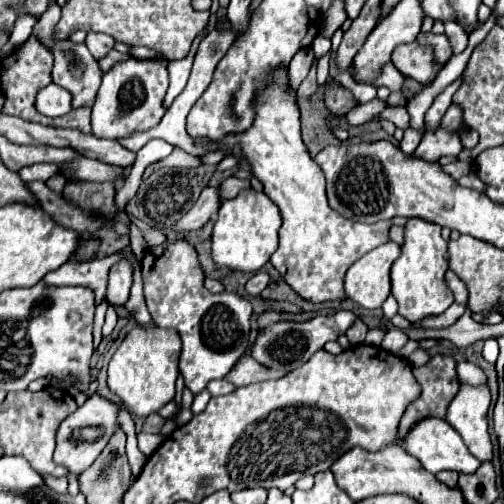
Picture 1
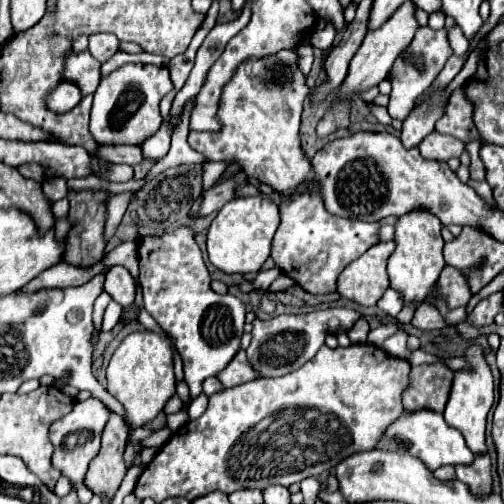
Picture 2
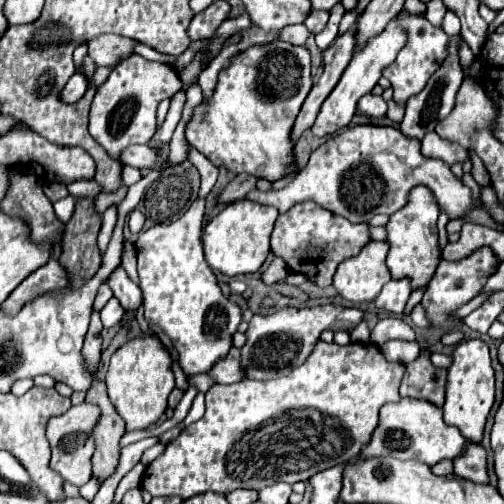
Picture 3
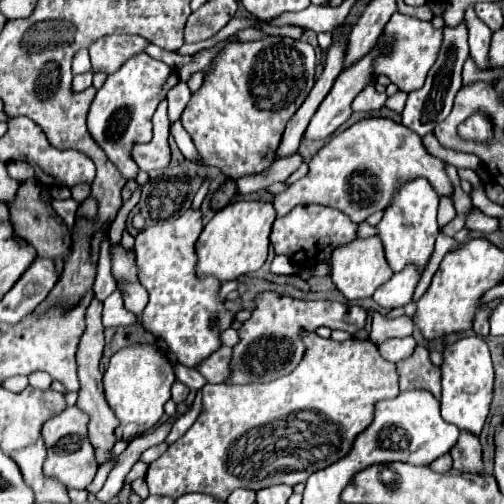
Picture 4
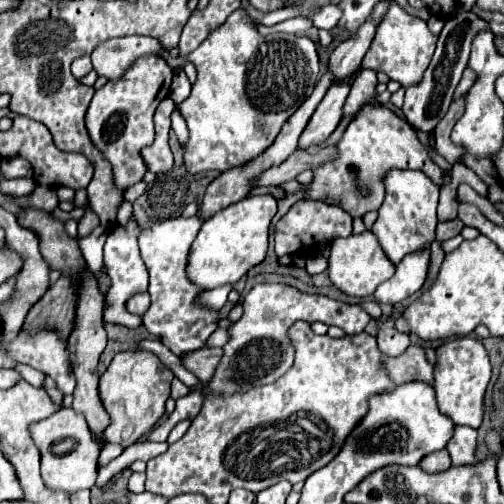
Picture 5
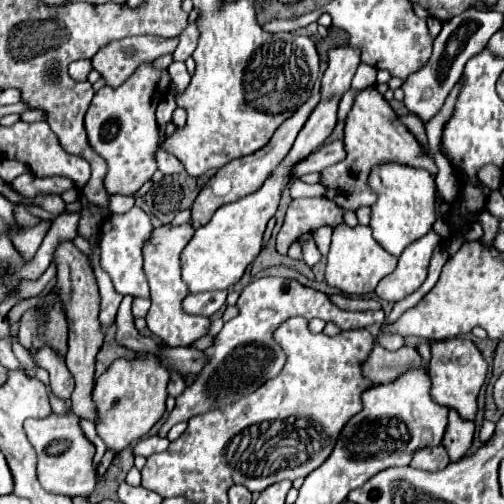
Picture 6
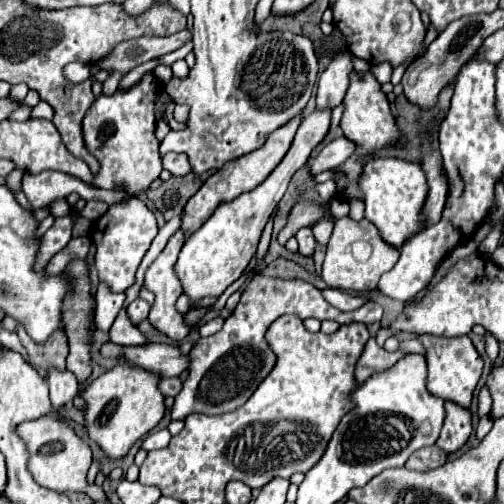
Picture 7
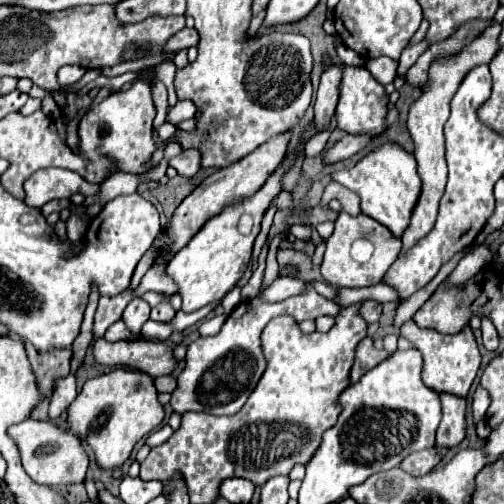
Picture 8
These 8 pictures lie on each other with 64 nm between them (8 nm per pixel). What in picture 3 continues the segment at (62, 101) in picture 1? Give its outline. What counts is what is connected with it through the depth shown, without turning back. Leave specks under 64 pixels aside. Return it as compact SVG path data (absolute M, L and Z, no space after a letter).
M76 72L76 74L68 80L68 84L66 84L66 88L64 88L64 92L62 92L62 100L64 100L64 102L76 102L76 100L80 100L80 98L84 96L86 88L88 88L88 78L86 78L84 74Z

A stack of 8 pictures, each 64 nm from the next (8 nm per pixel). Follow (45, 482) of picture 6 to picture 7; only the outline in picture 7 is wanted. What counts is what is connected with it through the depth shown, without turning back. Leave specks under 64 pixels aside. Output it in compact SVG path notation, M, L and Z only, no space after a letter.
M48 414L36 420L22 422L16 428L16 432L24 440L26 450L28 450L28 470L40 486L56 490L56 492L66 492L66 490L86 492L94 502L108 502L108 496L104 494L102 488L98 488L96 484L90 486L86 482L86 472L92 462L92 452L88 444L84 444L68 424Z

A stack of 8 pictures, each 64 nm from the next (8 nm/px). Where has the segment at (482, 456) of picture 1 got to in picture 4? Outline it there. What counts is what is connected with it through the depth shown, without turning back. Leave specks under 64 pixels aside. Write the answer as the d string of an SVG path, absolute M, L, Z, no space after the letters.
M470 336L460 338L452 344L444 346L442 352L442 418L450 424L456 424L460 430L468 430L474 434L480 434L484 420L488 416L488 408L492 402L492 382L494 382L494 370L488 346L482 338Z

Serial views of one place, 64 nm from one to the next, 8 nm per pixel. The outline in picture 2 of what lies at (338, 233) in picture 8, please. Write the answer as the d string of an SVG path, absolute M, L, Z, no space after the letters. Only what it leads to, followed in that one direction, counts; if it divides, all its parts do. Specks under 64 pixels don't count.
M378 242L356 262L350 262L338 276L338 294L362 306L374 306L390 286L386 262L392 248L392 242Z

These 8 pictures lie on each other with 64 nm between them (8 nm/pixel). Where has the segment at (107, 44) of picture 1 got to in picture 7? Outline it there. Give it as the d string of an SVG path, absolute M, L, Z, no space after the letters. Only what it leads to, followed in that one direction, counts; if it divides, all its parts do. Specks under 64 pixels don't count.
M182 30L176 32L172 36L166 38L152 38L152 36L144 36L144 38L134 38L134 40L126 40L124 44L118 44L112 52L112 56L108 56L108 60L98 62L100 68L110 68L114 70L112 78L108 78L104 82L102 94L114 94L118 90L118 82L120 78L132 70L134 66L148 62L156 56L168 54L178 50L180 46L192 42L192 32L190 30Z

